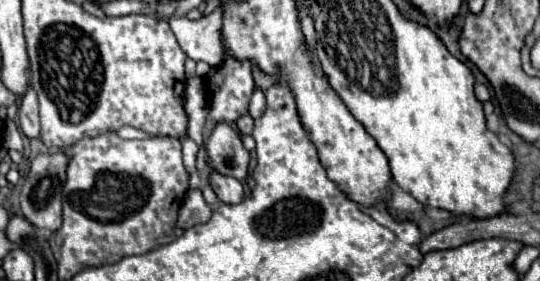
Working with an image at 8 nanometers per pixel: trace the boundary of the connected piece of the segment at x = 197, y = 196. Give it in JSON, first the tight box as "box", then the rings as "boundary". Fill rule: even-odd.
{"box":[178,189,212,229],"boundary":[[[192,189],[192,191],[188,191],[186,201],[184,201],[184,205],[180,207],[178,227],[190,229],[190,227],[194,227],[194,225],[208,223],[210,217],[212,217],[212,207],[204,201],[202,189]]]}

